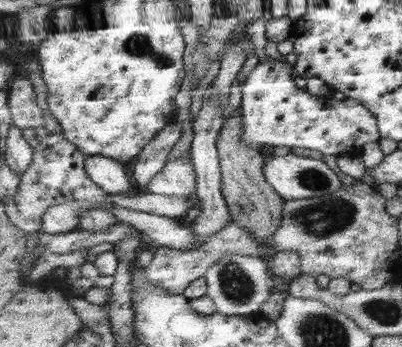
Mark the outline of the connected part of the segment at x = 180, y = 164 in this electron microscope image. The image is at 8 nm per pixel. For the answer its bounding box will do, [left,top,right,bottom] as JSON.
[146,157,197,198]

